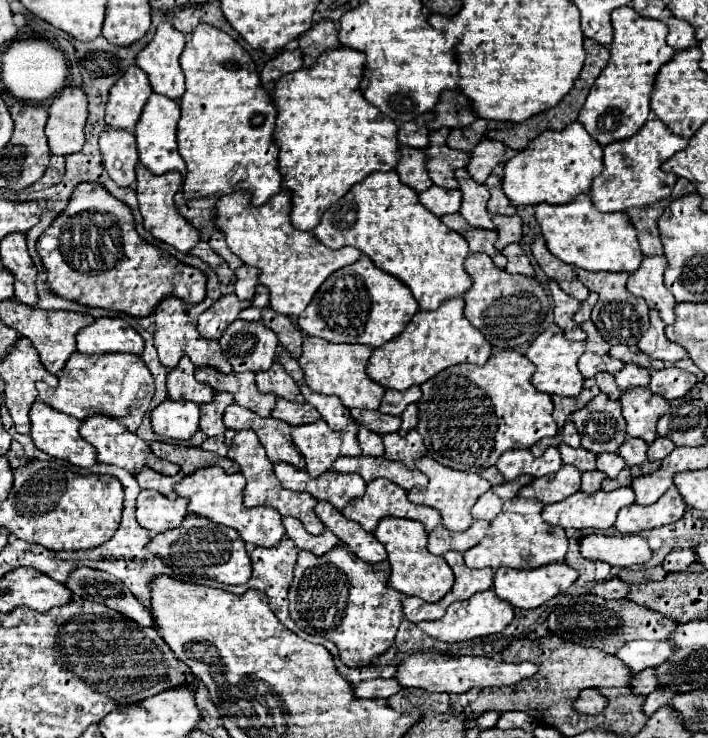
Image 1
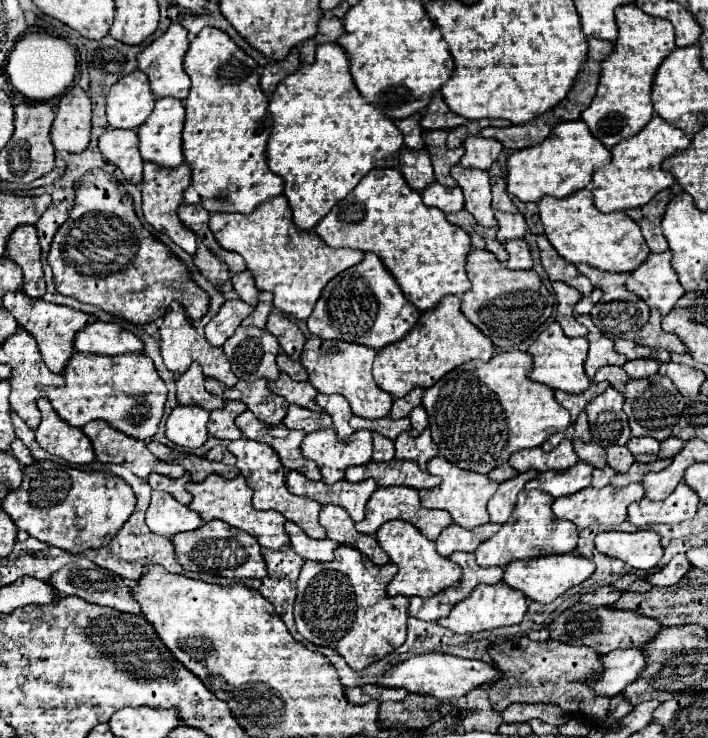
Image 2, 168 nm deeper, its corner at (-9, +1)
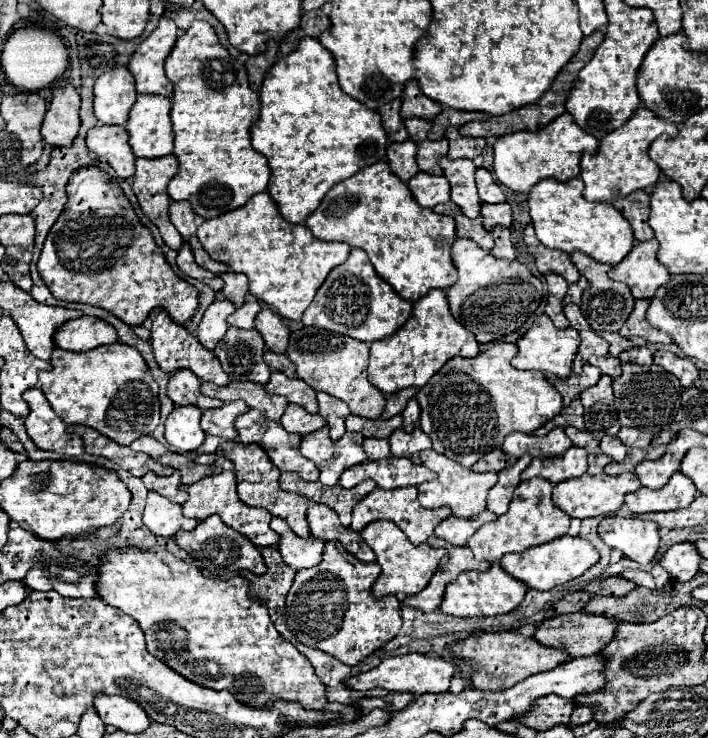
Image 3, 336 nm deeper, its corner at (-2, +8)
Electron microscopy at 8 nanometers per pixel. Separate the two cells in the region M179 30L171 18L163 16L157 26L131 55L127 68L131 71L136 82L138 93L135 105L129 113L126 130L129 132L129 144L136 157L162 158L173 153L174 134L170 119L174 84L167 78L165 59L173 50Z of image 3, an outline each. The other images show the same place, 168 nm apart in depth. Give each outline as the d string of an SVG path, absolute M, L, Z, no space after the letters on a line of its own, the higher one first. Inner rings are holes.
M163 16L157 26L131 55L127 68L136 82L138 94L159 94L172 99L174 84L167 78L165 59L173 50L179 30L171 18Z
M138 94L126 125L131 151L136 157L162 158L173 153L171 107L172 101L165 96Z

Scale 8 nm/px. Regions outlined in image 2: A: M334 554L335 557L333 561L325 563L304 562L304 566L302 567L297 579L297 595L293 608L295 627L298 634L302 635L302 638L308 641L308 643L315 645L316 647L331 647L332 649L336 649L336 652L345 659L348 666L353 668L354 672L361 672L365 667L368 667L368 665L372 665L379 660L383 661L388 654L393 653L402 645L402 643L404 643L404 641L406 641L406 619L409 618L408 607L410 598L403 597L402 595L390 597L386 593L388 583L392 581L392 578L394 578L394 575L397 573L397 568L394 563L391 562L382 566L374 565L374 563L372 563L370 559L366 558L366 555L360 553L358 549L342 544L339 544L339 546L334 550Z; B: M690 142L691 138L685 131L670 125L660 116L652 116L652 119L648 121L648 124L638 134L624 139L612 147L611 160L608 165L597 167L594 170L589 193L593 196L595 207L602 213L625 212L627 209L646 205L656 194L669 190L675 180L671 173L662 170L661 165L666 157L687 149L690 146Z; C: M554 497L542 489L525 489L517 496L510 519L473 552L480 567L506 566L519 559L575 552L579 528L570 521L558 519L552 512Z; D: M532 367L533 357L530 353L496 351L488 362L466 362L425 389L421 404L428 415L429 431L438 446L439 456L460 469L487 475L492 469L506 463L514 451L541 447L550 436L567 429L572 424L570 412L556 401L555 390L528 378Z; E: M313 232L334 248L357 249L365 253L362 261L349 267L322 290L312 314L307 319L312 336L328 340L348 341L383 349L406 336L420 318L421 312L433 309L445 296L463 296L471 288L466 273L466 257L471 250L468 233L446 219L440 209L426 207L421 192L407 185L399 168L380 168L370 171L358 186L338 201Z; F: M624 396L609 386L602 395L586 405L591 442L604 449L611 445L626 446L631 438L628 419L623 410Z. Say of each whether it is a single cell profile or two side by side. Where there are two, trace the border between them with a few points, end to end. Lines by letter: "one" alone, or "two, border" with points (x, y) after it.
A: one
B: one
C: one
D: one
E: two, border (365, 253), (367, 251), (372, 252), (381, 261), (401, 292), (421, 311)
F: one

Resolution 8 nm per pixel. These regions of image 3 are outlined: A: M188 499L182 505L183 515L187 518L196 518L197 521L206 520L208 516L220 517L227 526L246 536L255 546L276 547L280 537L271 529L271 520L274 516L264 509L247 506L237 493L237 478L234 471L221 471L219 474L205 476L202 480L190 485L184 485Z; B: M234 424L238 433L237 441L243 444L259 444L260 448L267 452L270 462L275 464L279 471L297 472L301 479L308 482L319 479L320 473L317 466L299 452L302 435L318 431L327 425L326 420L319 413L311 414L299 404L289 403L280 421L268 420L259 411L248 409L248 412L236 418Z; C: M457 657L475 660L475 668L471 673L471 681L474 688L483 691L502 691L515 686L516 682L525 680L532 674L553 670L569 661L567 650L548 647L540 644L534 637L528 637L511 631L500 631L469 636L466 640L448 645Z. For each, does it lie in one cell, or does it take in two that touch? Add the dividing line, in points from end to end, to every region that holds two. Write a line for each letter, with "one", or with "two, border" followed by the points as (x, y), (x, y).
A: one
B: two, border (280, 421), (288, 431), (301, 435)
C: one

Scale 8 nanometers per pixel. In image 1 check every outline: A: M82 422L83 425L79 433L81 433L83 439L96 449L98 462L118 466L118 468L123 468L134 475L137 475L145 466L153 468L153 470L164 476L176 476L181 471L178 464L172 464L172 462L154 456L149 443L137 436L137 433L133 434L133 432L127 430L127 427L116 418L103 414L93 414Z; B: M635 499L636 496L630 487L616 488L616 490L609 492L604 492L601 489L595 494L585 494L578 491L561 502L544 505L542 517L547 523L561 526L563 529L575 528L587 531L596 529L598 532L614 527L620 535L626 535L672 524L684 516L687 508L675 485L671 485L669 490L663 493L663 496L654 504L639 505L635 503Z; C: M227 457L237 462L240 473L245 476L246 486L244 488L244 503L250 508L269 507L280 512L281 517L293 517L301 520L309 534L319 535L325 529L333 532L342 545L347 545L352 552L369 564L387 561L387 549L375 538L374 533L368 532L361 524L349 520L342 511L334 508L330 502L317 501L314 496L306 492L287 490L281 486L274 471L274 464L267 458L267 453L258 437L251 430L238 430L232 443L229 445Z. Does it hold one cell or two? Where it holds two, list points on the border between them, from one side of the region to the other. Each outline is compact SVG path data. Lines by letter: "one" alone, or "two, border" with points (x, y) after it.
A: one
B: two, border (634, 503), (625, 505), (617, 513), (614, 526)
C: two, border (318, 501), (314, 506), (314, 512), (325, 528)

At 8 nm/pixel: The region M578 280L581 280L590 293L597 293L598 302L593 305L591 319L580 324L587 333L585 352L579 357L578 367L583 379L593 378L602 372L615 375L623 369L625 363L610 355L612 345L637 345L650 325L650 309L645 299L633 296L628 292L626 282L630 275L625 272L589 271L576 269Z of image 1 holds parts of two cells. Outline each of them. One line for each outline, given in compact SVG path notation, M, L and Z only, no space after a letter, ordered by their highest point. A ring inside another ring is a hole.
M576 269L581 280L590 293L597 293L598 302L593 305L591 319L601 337L610 345L637 345L650 325L650 309L645 299L628 292L626 282L630 275L625 272L589 271Z
M589 319L582 322L580 326L587 333L587 339L584 341L586 349L578 361L579 371L583 375L583 379L593 378L602 372L615 375L623 369L625 363L611 357L612 345L601 337L593 321Z

